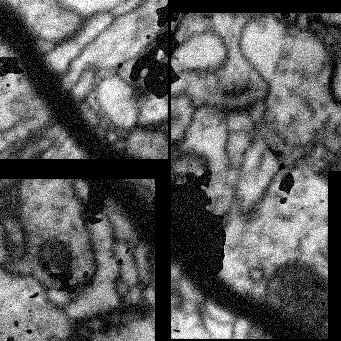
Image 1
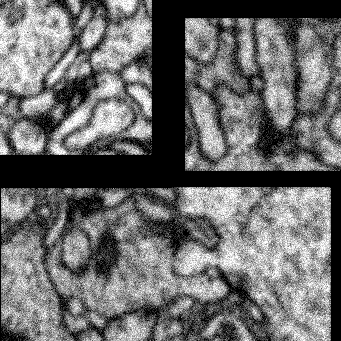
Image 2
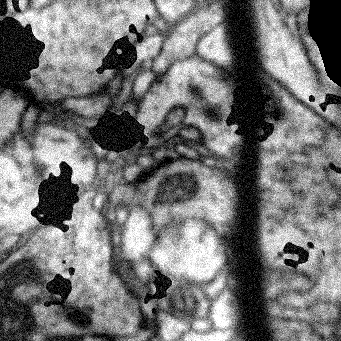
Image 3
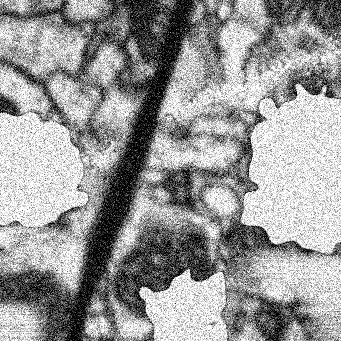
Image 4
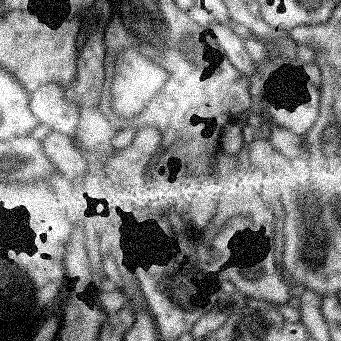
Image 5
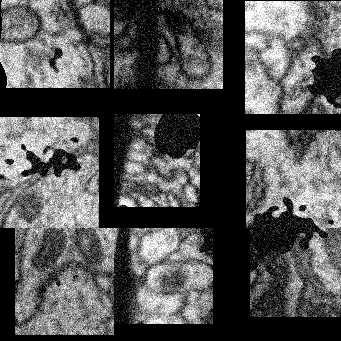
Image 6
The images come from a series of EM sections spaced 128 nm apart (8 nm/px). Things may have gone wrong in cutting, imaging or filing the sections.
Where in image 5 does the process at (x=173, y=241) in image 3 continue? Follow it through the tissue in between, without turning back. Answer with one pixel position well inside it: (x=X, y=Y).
(x=182, y=285)

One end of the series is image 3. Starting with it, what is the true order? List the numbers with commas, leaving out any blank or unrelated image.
3, 2, 6, 1, 5, 4

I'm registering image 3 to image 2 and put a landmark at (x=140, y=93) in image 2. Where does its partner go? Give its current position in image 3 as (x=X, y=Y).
(x=199, y=91)

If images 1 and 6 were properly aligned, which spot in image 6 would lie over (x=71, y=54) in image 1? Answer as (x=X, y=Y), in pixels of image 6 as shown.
(x=126, y=0)

